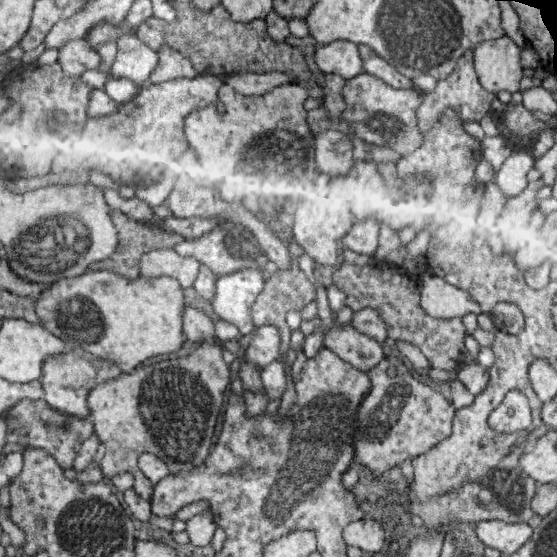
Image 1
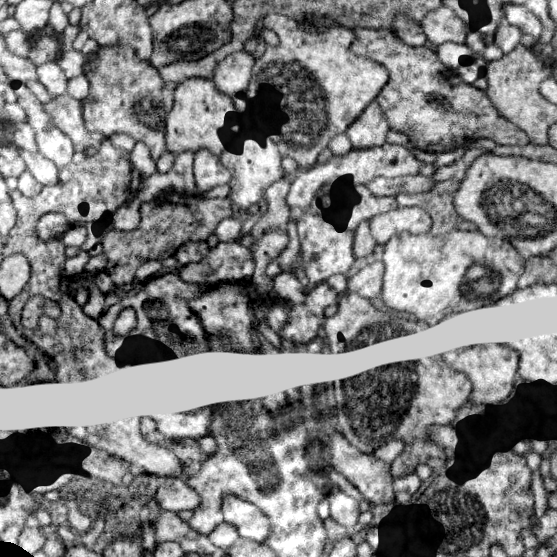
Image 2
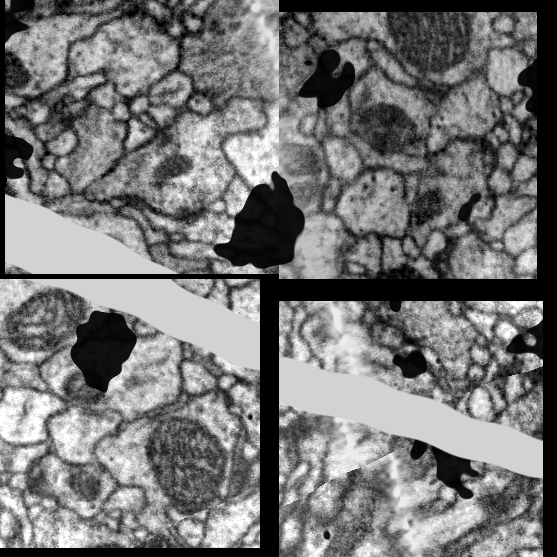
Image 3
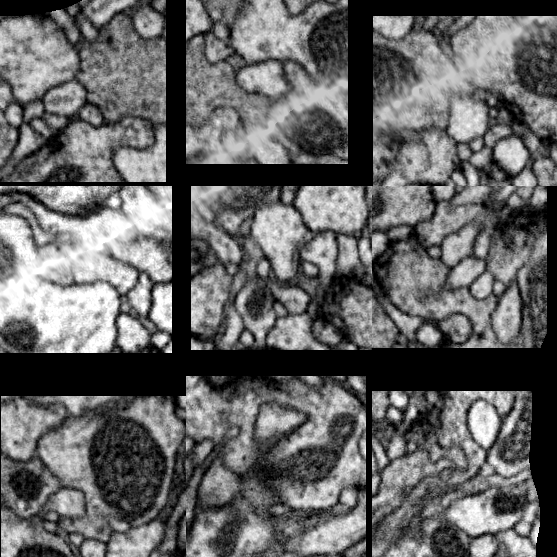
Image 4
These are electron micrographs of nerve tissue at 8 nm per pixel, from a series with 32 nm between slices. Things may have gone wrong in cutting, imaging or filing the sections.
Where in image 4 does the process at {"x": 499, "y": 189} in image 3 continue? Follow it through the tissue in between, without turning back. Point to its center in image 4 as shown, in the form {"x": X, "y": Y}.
{"x": 443, "y": 187}

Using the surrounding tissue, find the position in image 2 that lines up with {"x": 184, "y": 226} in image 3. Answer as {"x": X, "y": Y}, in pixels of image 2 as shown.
{"x": 425, "y": 161}

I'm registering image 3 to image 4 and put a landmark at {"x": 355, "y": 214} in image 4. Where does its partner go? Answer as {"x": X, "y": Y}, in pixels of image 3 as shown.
{"x": 396, "y": 215}

